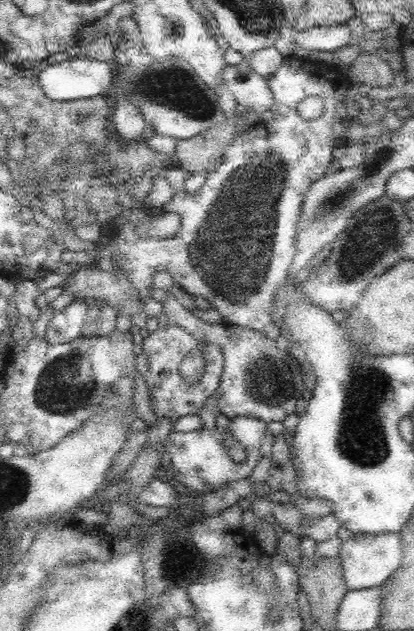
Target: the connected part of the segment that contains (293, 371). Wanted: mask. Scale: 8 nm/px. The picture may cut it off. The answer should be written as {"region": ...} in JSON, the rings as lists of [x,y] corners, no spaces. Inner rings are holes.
{"region":[[[171,294],[167,295],[162,306],[169,317],[167,323],[173,322],[191,332],[198,339],[198,343],[206,348],[211,343],[221,348],[224,368],[218,388],[222,390],[217,399],[219,413],[227,415],[230,420],[245,416],[259,419],[265,424],[283,422],[287,415],[296,413],[297,401],[302,398],[301,392],[305,388],[301,378],[305,370],[299,358],[286,350],[279,350],[277,342],[265,336],[262,331],[235,326],[225,321],[208,323],[193,315],[191,308],[181,306]]]}

